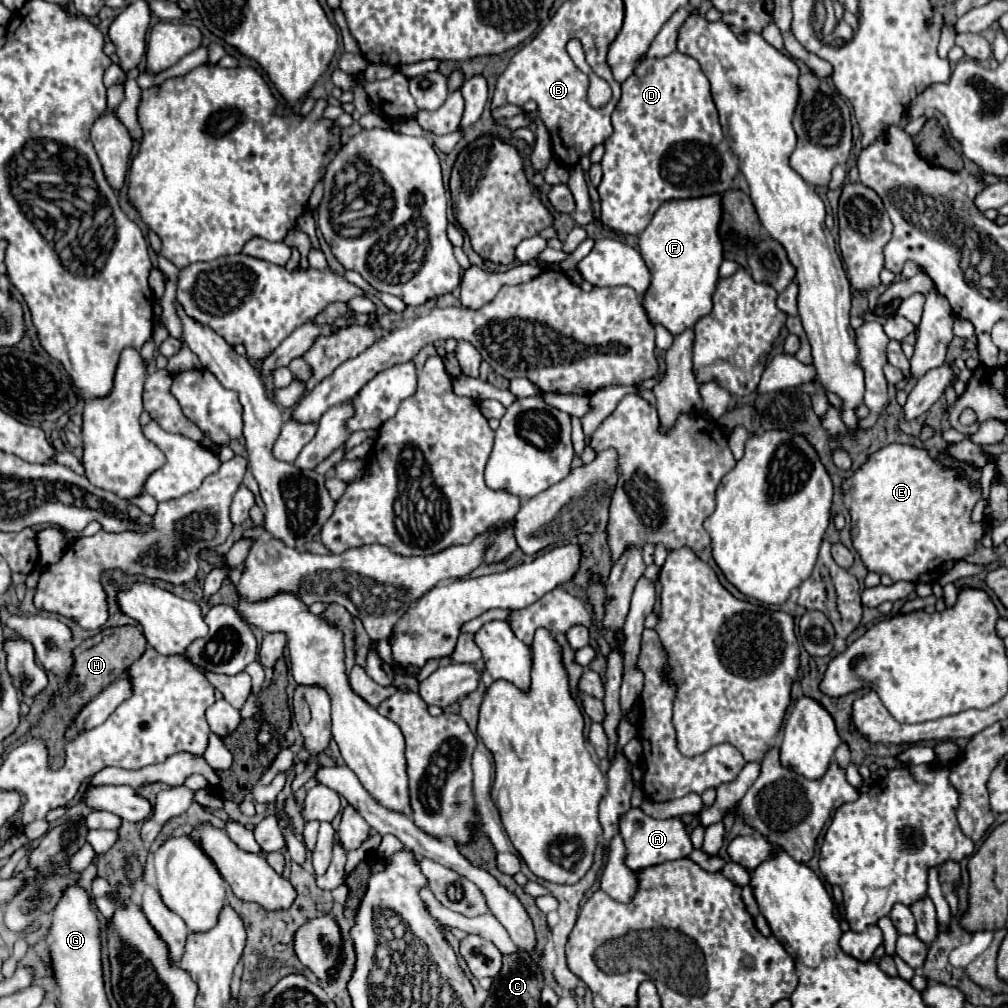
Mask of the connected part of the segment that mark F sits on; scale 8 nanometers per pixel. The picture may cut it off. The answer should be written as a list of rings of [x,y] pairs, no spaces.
[[[720,195],[668,201],[656,211],[644,233],[640,233],[640,255],[652,275],[650,287],[640,301],[648,321],[662,325],[674,337],[692,329],[698,319],[712,311],[712,293],[722,263],[722,243],[718,239],[720,217]]]

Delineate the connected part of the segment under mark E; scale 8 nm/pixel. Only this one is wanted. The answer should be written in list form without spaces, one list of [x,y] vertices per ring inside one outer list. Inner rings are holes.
[[[892,443],[872,453],[858,471],[842,481],[842,493],[850,497],[852,545],[864,567],[878,575],[890,575],[892,581],[934,583],[952,569],[952,563],[972,555],[982,537],[982,523],[970,521],[972,507],[980,501],[980,489],[970,489],[964,479],[958,479],[958,471],[942,469],[926,451],[910,445]]]

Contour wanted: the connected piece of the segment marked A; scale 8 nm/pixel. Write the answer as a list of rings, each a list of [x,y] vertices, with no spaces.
[[[630,807],[620,817],[620,835],[622,835],[624,845],[626,845],[624,863],[626,863],[626,867],[630,871],[640,871],[644,867],[684,859],[684,857],[688,857],[692,853],[690,835],[686,833],[686,825],[680,821],[680,817],[654,819],[650,815],[644,815],[644,811],[640,807]]]

